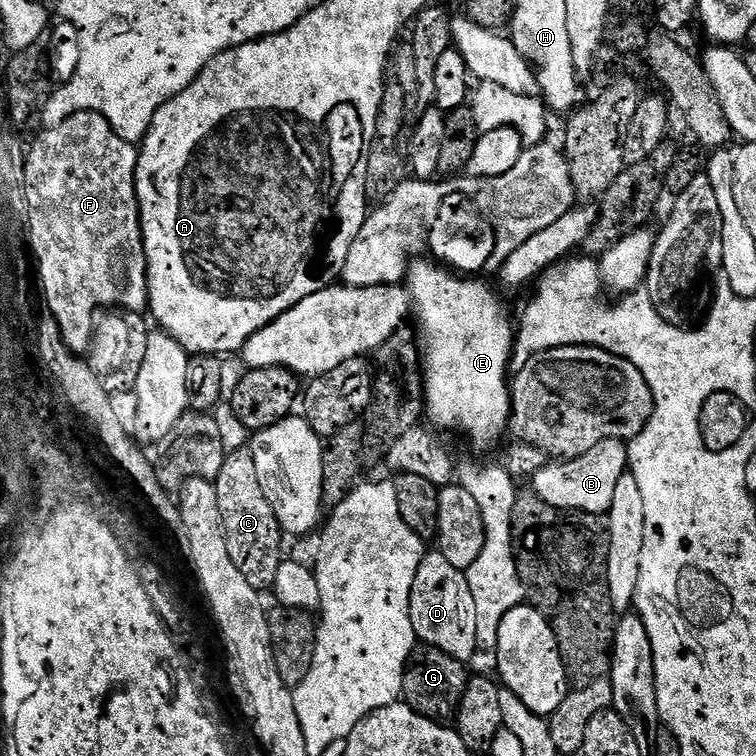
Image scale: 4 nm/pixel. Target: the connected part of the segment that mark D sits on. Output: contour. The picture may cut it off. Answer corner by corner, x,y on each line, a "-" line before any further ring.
439,550
425,551
422,562
418,566
418,574
414,574
414,586
410,590
410,622
414,626
414,634
421,645
437,648
450,658
468,662
478,652
476,635
478,634
478,606
474,606
474,594
470,594
470,582
465,569
454,566

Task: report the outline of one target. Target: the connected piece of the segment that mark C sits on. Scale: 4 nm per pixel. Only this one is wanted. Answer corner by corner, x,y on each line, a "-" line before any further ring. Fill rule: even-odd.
251,447
236,448
225,455
222,470
218,470
216,479
216,493
218,494
218,510
222,510
222,526
226,534
226,546
230,550
230,558
238,570
242,570
242,578
250,582
258,590
271,589
278,578
278,566
282,559
280,553
280,536
282,529
266,494
262,494
262,482
258,482
258,469
254,466
254,454

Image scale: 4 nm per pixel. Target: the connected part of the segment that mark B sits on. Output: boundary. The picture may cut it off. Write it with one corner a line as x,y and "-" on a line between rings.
607,440
598,442
594,450
586,450
586,454
582,454
577,460
561,459
559,462
549,462
530,477
531,491
542,502
555,508
597,512
614,500
618,478
622,478
626,471
629,471
628,444
623,440

